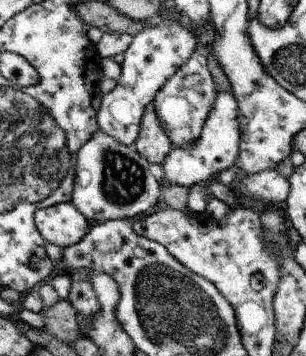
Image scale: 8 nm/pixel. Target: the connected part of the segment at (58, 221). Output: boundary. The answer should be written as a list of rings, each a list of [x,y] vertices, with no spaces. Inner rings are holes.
[[[62,202],[36,212],[36,225],[45,242],[68,249],[88,232],[86,217],[71,202]]]

